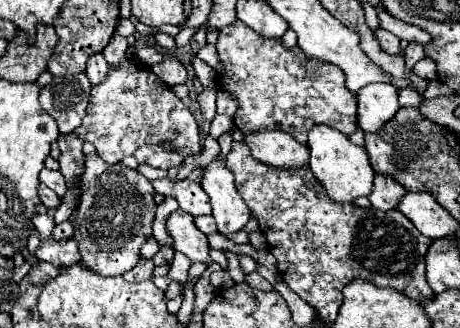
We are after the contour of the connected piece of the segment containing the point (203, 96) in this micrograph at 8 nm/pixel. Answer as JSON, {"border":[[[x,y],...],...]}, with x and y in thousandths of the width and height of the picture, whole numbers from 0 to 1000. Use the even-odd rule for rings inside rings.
{"border":[[[441,274],[433,293],[428,293],[428,311],[437,323],[437,341],[441,341],[441,360],[450,366],[463,366],[463,354],[472,348],[467,341],[467,274]]]}

